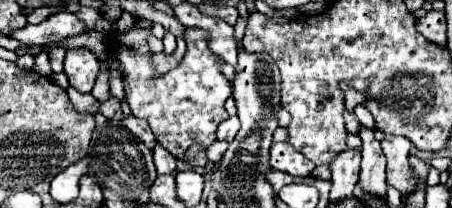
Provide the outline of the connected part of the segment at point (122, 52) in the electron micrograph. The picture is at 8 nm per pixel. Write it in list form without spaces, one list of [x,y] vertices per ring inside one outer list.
[[[138,18],[126,34],[118,36],[108,34],[106,36],[108,46],[110,50],[116,52],[116,58],[124,68],[126,80],[124,92],[132,114],[150,124],[162,148],[166,148],[178,160],[184,160],[192,144],[198,144],[202,150],[206,150],[216,140],[218,124],[228,118],[224,102],[232,96],[232,84],[222,74],[220,66],[222,58],[208,48],[210,34],[200,28],[186,28],[184,32],[186,54],[182,62],[170,72],[156,74],[150,64],[152,58],[152,52],[148,48],[148,36],[152,34],[150,28],[152,22]]]

